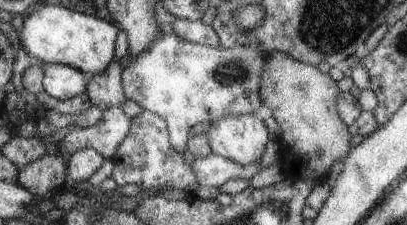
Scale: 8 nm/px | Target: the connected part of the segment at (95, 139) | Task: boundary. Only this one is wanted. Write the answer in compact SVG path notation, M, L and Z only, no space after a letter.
M118 106L109 107L94 125L76 129L70 127L53 148L64 157L82 148L94 148L103 159L110 158L129 130L130 120Z

